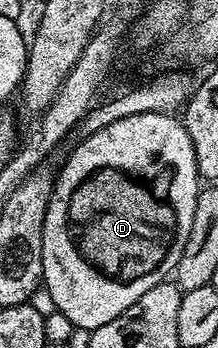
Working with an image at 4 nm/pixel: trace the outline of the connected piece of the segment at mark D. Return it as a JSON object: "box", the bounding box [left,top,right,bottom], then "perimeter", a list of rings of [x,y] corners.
{"box":[42,113,200,332],"perimeter":[[[140,113],[136,117],[124,117],[120,121],[112,121],[100,133],[92,133],[89,137],[77,144],[78,148],[71,153],[62,172],[57,172],[54,180],[54,192],[48,205],[48,213],[44,217],[44,237],[42,238],[42,282],[44,288],[51,294],[57,310],[68,317],[76,329],[83,332],[95,331],[100,325],[108,325],[124,309],[136,305],[148,289],[167,282],[175,274],[177,263],[185,251],[189,234],[192,231],[193,218],[196,215],[198,192],[200,190],[200,176],[196,149],[192,149],[192,137],[188,137],[188,129],[181,118],[174,115],[161,115],[160,113]]]}

